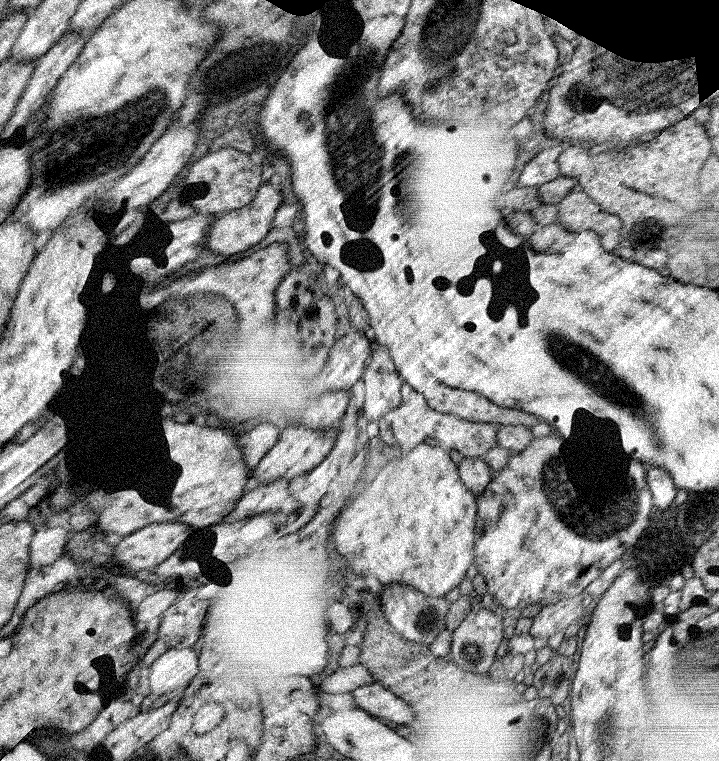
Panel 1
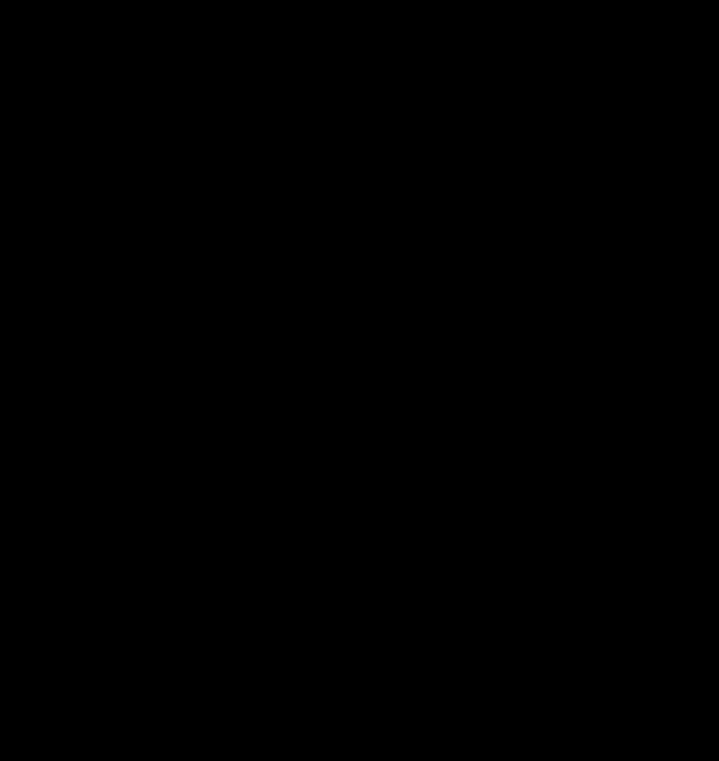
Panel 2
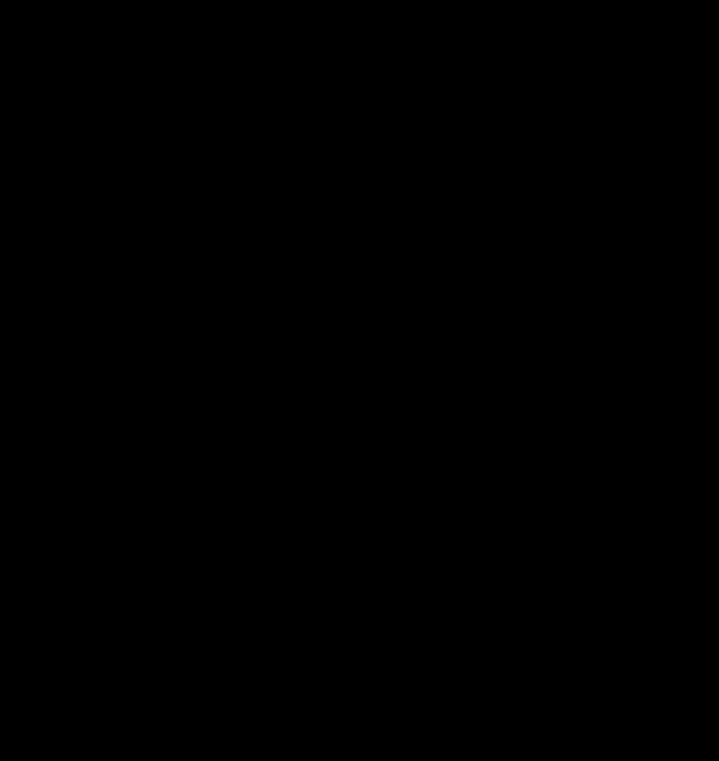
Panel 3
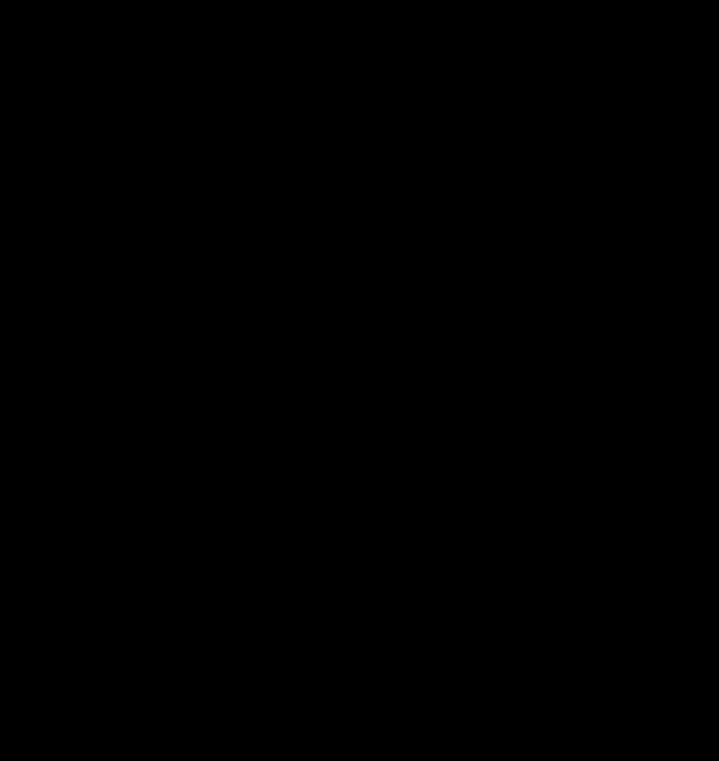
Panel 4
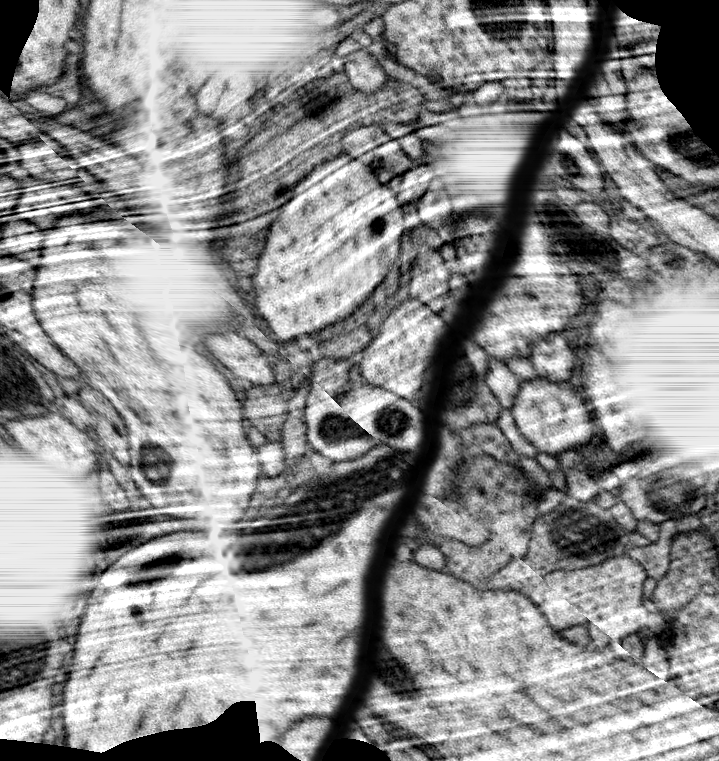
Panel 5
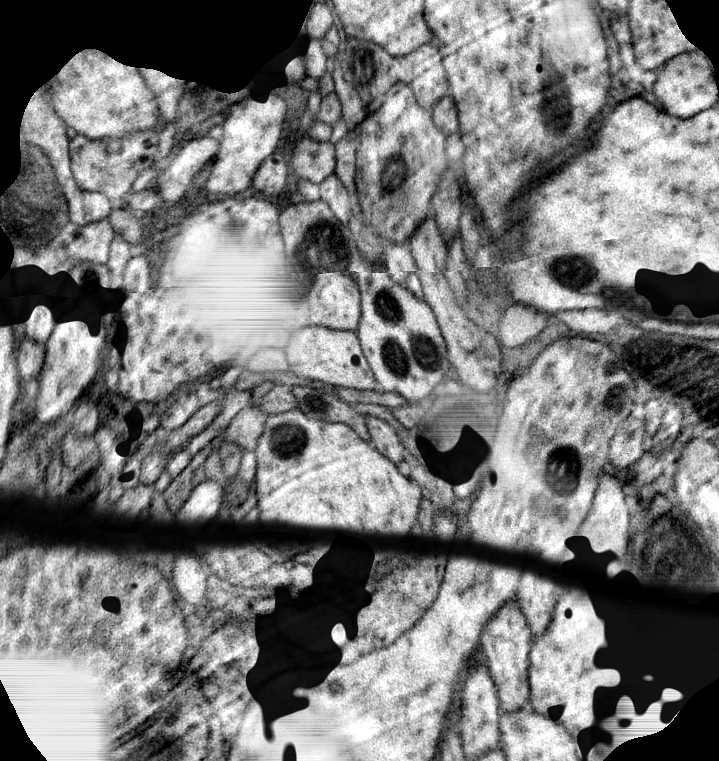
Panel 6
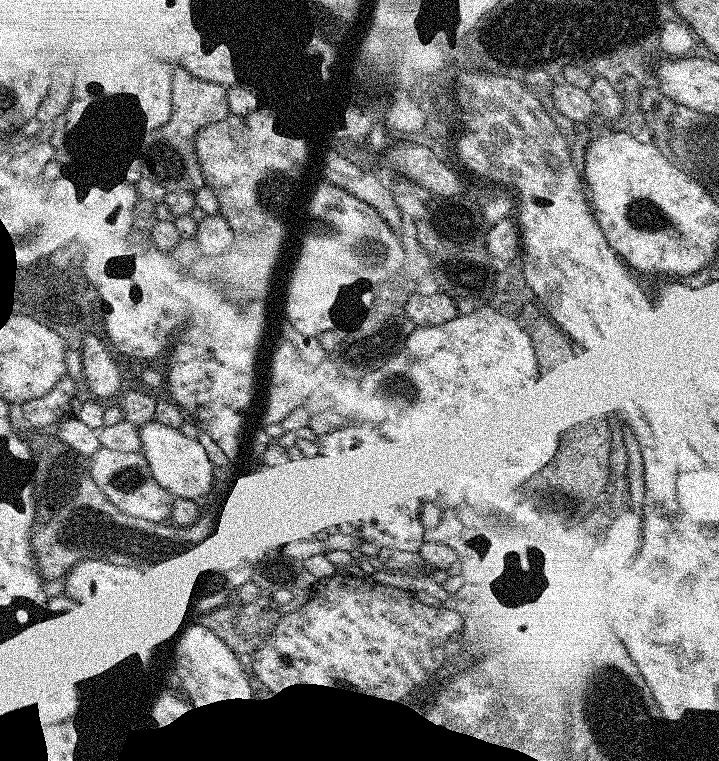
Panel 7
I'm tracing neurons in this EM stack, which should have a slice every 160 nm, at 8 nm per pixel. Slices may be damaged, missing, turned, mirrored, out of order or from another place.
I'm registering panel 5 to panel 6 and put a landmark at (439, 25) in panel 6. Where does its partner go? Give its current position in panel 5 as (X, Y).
(484, 600)

